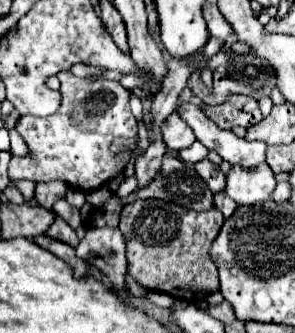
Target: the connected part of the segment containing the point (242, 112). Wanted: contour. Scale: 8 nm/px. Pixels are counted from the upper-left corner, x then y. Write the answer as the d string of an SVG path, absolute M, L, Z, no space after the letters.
M234 95L228 97L226 103L216 107L202 107L208 119L212 119L220 129L232 129L236 125L250 127L256 125L262 119L262 113L258 109L258 103L252 97Z

